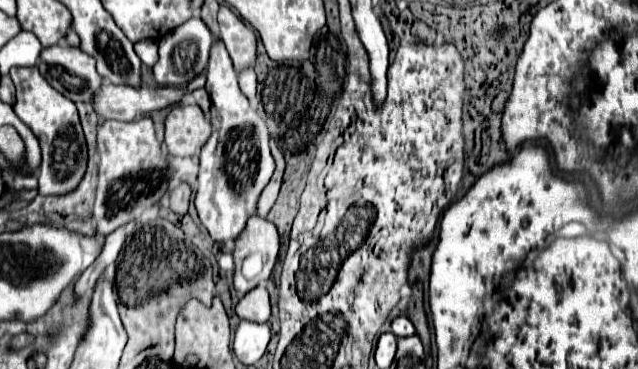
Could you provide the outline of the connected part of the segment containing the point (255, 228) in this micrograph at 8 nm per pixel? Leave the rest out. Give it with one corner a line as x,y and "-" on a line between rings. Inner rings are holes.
254,215
236,237
234,247
234,289
242,295
272,275
280,239
276,225

